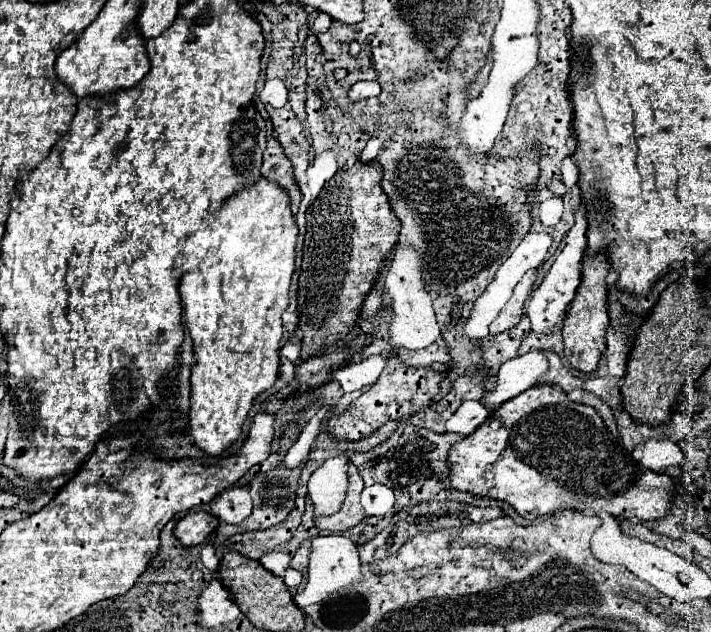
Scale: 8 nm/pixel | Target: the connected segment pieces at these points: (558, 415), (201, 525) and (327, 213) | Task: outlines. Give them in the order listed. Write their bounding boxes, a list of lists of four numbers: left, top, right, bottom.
[[448,385,672,521],[174,511,218,545],[298,161,400,359]]

